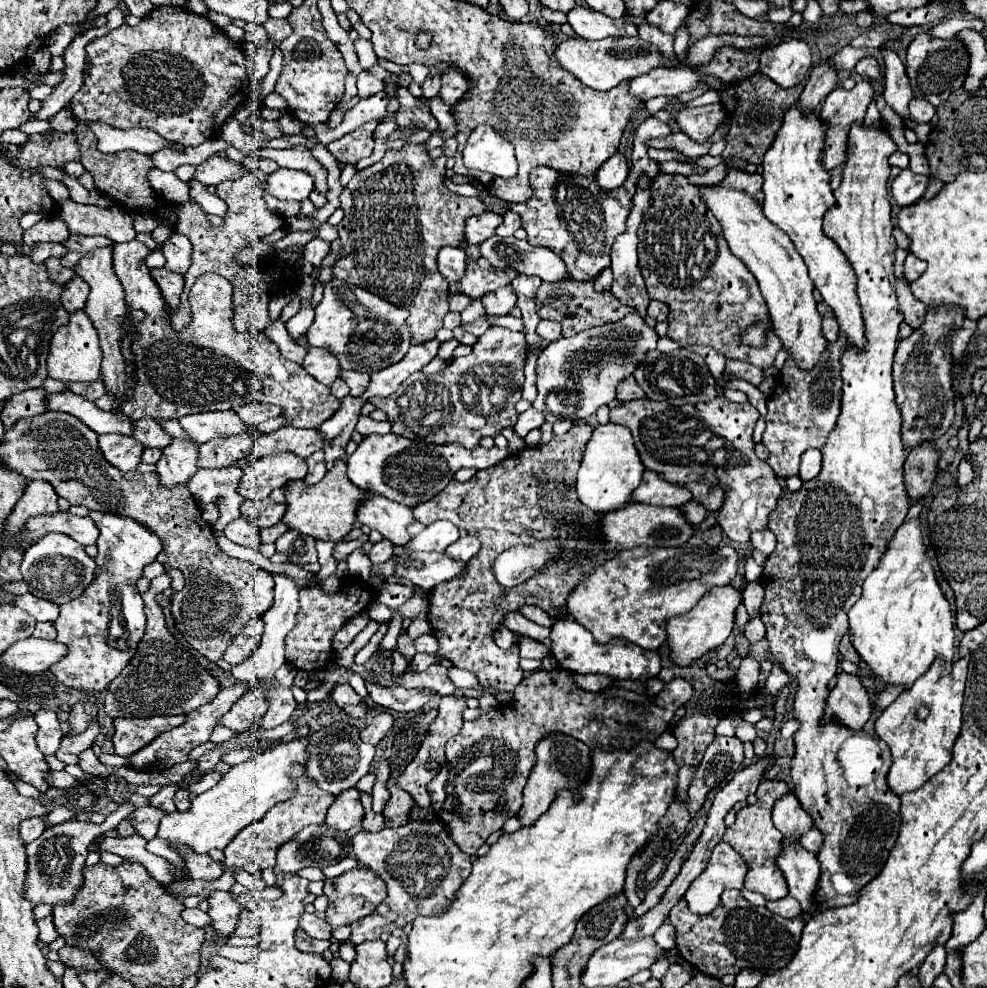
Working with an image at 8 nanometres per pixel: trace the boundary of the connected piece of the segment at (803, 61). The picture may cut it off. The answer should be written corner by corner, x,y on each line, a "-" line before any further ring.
784,41
774,49
760,53
758,71
768,75
776,85
784,89
800,85
812,67
812,53
806,41

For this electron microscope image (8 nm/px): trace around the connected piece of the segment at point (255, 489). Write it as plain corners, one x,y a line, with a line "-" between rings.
292,453
260,457
248,469
244,469
238,493
244,499
266,499
274,489
284,487
290,481
304,479
306,473
306,459
294,457

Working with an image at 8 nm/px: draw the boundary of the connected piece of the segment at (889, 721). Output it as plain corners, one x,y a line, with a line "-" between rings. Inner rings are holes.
958,659
948,675
942,661
934,661
934,665
922,677
918,677
908,691
900,693
900,697
876,719
874,731
890,747
892,753
888,787
894,795
904,795
908,791
920,789
930,777
940,773
952,761
952,747
956,737
960,735
962,725
962,695
966,671
966,659
-
920,703
926,703
930,707
930,715
924,721
918,721
916,717

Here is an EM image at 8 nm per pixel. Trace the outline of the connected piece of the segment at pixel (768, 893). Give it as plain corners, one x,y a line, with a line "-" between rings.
762,781
762,785
756,791
758,801
754,805
742,807
736,813
736,823
732,827
728,827
724,837
722,837
750,865
744,887
764,895
764,899
768,899
768,901
776,901
776,899
782,899
782,897
788,895
788,885
786,885
784,873
776,865
782,833
772,825
772,817
770,817
774,801
778,797
782,797
782,793
786,793
786,789
790,789
790,787
786,783
782,783
782,781

